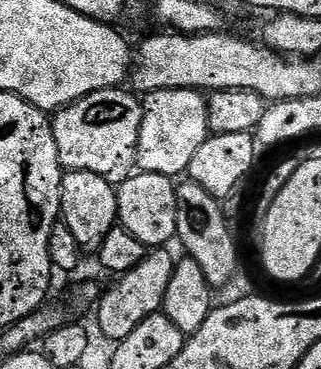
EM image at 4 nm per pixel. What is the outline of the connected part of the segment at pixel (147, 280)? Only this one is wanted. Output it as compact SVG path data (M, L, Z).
M154 249L128 273L124 273L110 288L105 288L104 294L96 304L98 311L98 327L102 335L111 341L117 341L128 337L144 317L152 317L162 310L164 293L168 293L168 281L172 281L174 272L175 256L169 255L169 250Z

